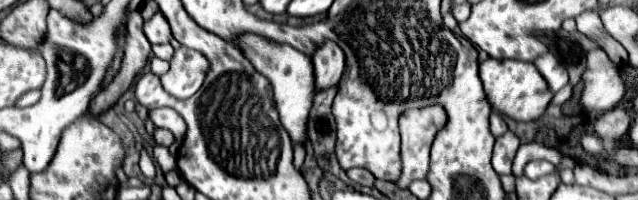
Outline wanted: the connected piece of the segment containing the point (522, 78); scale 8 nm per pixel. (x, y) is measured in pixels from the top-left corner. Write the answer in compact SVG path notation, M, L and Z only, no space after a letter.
M488 58L480 64L480 78L484 84L486 98L490 106L504 116L510 116L512 120L518 122L532 122L538 120L548 104L552 102L552 92L548 90L548 84L544 82L542 74L536 70L532 62L522 62L522 60L496 60Z

